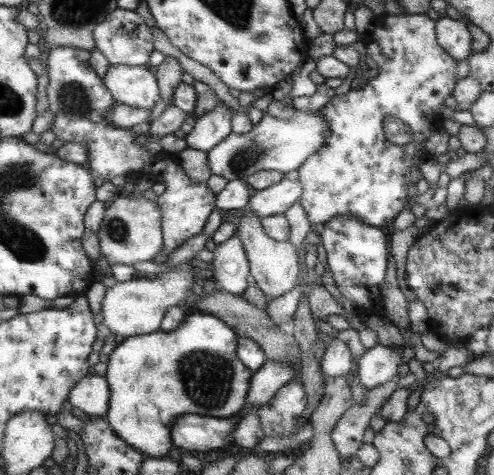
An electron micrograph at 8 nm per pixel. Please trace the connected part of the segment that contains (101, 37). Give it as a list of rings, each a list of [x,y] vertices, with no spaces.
[[[115,9],[105,17],[103,22],[97,23],[93,29],[94,49],[99,51],[107,60],[110,65],[127,65],[127,66],[147,66],[149,54],[153,52],[151,43],[151,32],[149,26],[135,11],[127,9]]]

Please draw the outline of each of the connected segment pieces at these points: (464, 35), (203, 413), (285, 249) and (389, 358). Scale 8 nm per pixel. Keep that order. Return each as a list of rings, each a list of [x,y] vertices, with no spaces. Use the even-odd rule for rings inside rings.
[[[442,15],[435,20],[437,44],[456,61],[465,60],[471,52],[471,35],[463,20]]]
[[[199,312],[185,316],[185,319],[179,323],[179,326],[172,331],[163,332],[157,330],[149,334],[128,336],[119,344],[116,344],[114,348],[111,354],[105,359],[106,371],[103,377],[109,388],[109,402],[104,417],[107,419],[107,426],[113,429],[113,433],[117,437],[121,437],[123,442],[147,457],[165,457],[172,444],[179,448],[185,448],[185,450],[192,450],[195,453],[215,450],[216,448],[225,446],[225,444],[231,444],[231,433],[235,429],[235,422],[230,416],[239,412],[241,408],[255,407],[255,405],[262,405],[267,402],[293,376],[293,369],[291,369],[291,365],[288,362],[274,362],[273,360],[266,360],[254,373],[247,370],[245,365],[237,359],[237,335],[232,327],[225,324],[221,319],[211,316],[211,314],[199,314]]]
[[[247,210],[238,220],[238,228],[234,235],[243,244],[249,267],[249,276],[253,278],[253,282],[263,292],[267,300],[281,296],[293,288],[300,268],[297,263],[296,250],[291,243],[287,241],[277,242],[269,238],[261,227],[260,219],[253,212],[247,212]]]
[[[377,344],[366,349],[356,364],[359,384],[366,389],[372,389],[397,376],[397,368],[401,362],[413,358],[413,352],[409,346],[401,346],[400,354],[389,349],[389,346]]]

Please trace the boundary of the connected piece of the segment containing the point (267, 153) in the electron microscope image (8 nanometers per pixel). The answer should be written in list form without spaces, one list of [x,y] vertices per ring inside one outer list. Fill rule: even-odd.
[[[295,111],[292,119],[289,120],[278,120],[265,112],[259,113],[254,118],[254,124],[250,132],[243,135],[230,133],[207,152],[207,165],[210,174],[221,176],[225,180],[239,179],[242,181],[250,174],[260,170],[275,170],[280,173],[289,172],[294,174],[294,171],[301,166],[302,162],[305,162],[308,157],[311,157],[311,154],[322,148],[322,145],[325,145],[327,128],[328,124],[324,122],[321,112],[304,114],[303,112]]]

